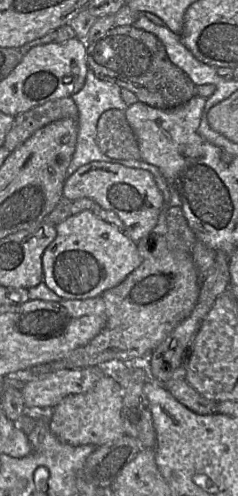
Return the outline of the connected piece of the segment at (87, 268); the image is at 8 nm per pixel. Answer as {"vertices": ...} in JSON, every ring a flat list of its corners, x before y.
{"vertices":[[84,211,56,225,56,238,42,255,43,282,63,300,86,300,120,284,142,262,137,244,123,230]]}

